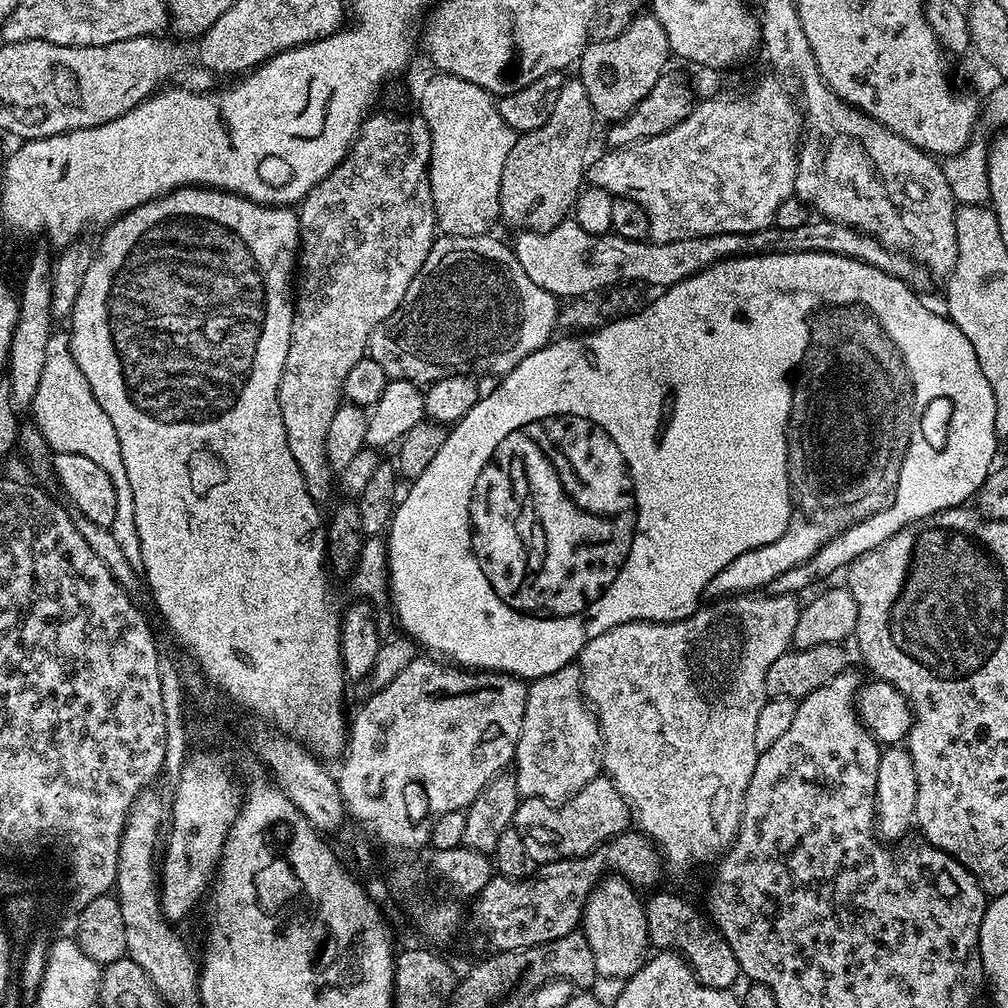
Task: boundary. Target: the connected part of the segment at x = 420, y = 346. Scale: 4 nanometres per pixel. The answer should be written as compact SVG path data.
M485 234L474 237L437 235L435 245L428 255L428 263L424 265L424 269L410 282L410 286L406 290L406 298L402 298L398 310L394 310L394 314L390 314L390 318L386 318L381 322L374 330L374 334L370 334L368 339L367 355L374 362L378 362L378 366L382 366L382 370L389 380L410 380L413 384L427 386L434 383L435 380L441 380L447 376L471 373L473 371L472 367L481 368L482 371L496 376L495 378L503 378L507 372L514 370L514 366L518 366L518 362L522 362L522 358L526 358L532 352L537 352L539 348L543 348L545 344L553 339L554 333L552 331L556 332L558 328L557 297L551 296L546 290L542 290L542 286L537 286L528 277L526 270L522 270L522 262L516 257L515 251L509 245L507 248L494 235Z

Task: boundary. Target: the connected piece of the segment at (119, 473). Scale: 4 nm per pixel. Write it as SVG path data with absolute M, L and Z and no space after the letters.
M53 331L46 346L46 367L42 370L42 379L38 382L38 394L30 409L34 426L39 429L48 446L55 452L82 454L97 462L102 470L110 475L114 483L117 514L114 516L111 530L119 543L128 563L139 575L143 575L145 563L142 562L141 539L138 538L136 511L134 510L134 492L127 477L125 462L122 460L121 443L118 442L118 430L110 420L106 410L98 402L86 374L78 368L72 353L72 337L67 331Z

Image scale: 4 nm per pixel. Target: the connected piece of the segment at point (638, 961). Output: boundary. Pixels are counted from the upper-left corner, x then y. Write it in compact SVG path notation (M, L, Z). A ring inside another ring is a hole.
M615 874L605 875L589 894L584 907L582 931L594 954L597 977L613 976L617 982L623 982L649 959L648 919L644 913L646 904L640 896L641 893L627 880Z

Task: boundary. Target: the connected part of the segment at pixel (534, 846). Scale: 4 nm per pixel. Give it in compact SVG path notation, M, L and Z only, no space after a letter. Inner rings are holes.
M598 774L559 806L553 806L547 800L521 799L512 823L522 838L529 861L541 865L588 855L612 837L629 831L633 818L628 803L618 794L611 780L607 775Z

